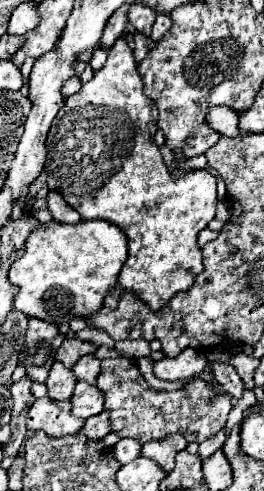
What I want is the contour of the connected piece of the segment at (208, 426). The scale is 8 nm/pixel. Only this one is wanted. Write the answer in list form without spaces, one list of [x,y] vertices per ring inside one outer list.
[[[108,358],[102,360],[102,374],[98,376],[96,386],[106,396],[106,410],[110,412],[112,432],[122,438],[130,436],[144,442],[160,440],[168,434],[182,434],[188,442],[204,442],[212,438],[224,424],[230,412],[230,400],[226,392],[222,392],[214,402],[208,400],[212,396],[214,386],[204,380],[192,380],[186,388],[178,392],[160,392],[150,388],[142,378],[136,364],[128,358]]]

